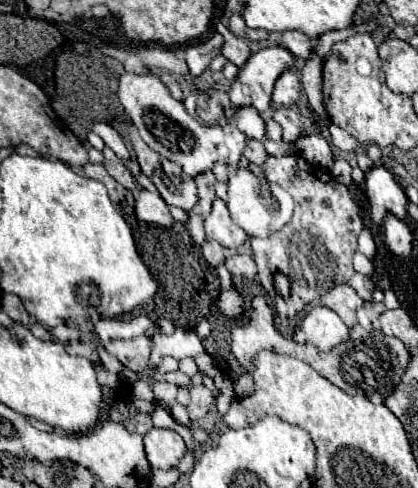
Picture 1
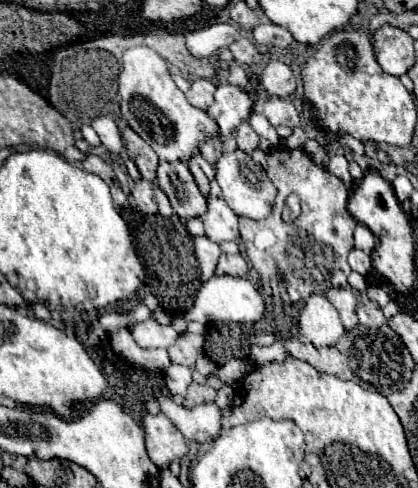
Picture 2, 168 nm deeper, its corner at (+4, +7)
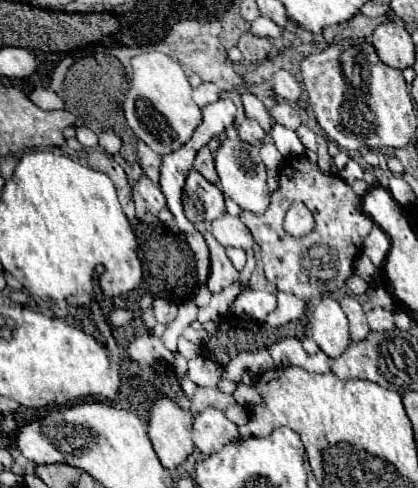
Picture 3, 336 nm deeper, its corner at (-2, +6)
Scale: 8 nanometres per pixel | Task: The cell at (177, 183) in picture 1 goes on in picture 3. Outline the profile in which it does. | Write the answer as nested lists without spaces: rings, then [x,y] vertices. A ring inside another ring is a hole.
[[[192,169],[186,177],[182,189],[182,207],[192,223],[210,223],[226,213],[220,189],[208,183],[196,169]]]

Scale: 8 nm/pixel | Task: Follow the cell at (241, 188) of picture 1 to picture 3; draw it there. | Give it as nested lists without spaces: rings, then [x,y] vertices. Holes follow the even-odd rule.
[[[226,139],[222,141],[220,149],[216,151],[216,157],[214,157],[214,163],[216,163],[216,171],[218,171],[218,177],[220,177],[220,185],[222,185],[222,191],[240,207],[240,209],[246,209],[246,211],[252,211],[252,213],[264,213],[270,205],[270,189],[266,185],[266,167],[260,159],[260,153],[258,153],[258,147],[254,145],[248,145],[240,139]]]

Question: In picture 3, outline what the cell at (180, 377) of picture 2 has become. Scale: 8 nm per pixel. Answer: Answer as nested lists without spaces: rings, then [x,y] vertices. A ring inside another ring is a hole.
[[[198,355],[188,361],[188,369],[186,369],[184,377],[194,381],[200,387],[216,387],[218,379],[222,377],[222,369],[216,361]]]

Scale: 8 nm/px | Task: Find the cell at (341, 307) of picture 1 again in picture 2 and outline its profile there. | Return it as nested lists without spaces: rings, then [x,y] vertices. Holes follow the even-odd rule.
[[[332,288],[326,292],[326,298],[334,304],[334,308],[338,310],[342,324],[346,330],[354,330],[358,326],[358,316],[356,316],[356,298],[350,290],[342,290],[342,288]]]

